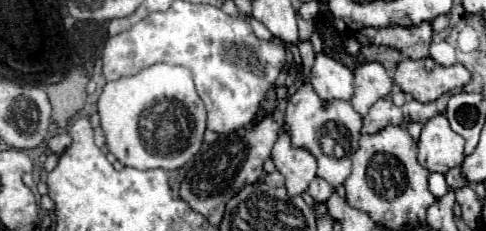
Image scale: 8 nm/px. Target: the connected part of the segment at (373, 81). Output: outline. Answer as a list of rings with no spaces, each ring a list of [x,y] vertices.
[[[364,63],[354,69],[354,99],[350,99],[350,105],[364,117],[380,97],[390,93],[392,85],[390,73],[380,63]]]

